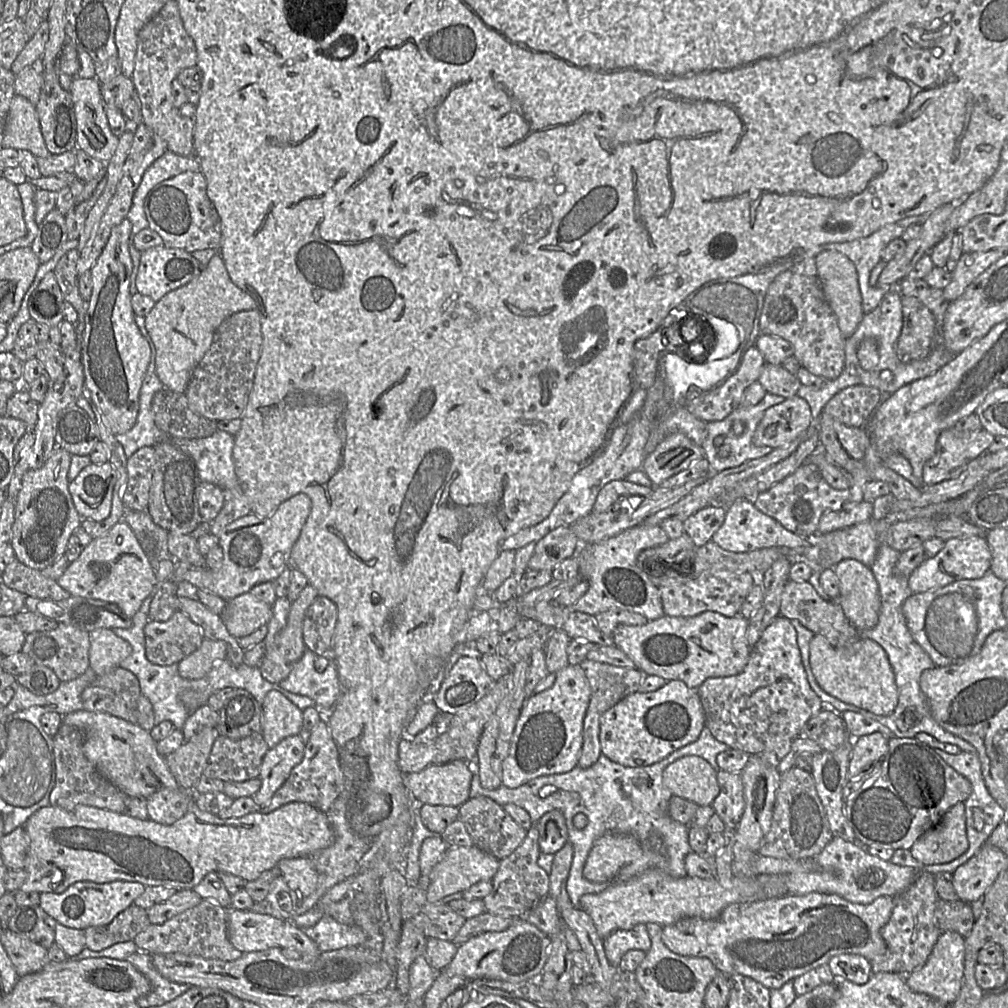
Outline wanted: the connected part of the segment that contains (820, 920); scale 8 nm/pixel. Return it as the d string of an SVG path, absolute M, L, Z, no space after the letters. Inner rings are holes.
M818 892L734 903L714 919L689 917L663 926L662 941L678 955L708 958L719 973L743 975L773 990L837 955L856 954L869 961L885 954L881 930L893 906L894 897L890 896L863 905Z

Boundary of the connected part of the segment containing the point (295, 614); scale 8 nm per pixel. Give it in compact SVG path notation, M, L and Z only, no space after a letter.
M307 584L291 603L286 625L275 635L271 645L266 646L258 668L269 683L279 684L287 678L294 663L303 656L306 650L303 620L307 608L317 596L315 588Z

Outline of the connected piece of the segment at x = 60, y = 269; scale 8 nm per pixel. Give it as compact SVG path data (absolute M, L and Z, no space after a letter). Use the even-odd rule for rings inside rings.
M72 249L59 260L53 270L64 300L70 303L77 312L83 308L83 299L77 287L76 267L79 258L79 250Z

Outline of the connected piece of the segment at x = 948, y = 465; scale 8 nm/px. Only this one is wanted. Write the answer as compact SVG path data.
M953 427L943 430L938 437L934 456L924 465L923 484L957 478L969 462L988 452L994 438L983 428L973 432L958 432Z

